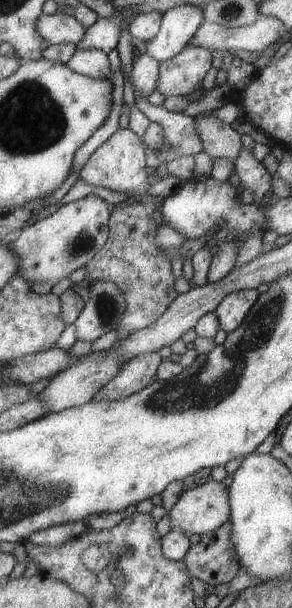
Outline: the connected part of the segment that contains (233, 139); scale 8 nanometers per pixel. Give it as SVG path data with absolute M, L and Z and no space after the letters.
M212 111L193 117L203 150L212 158L226 157L234 159L243 147L241 134L233 124L223 122Z

